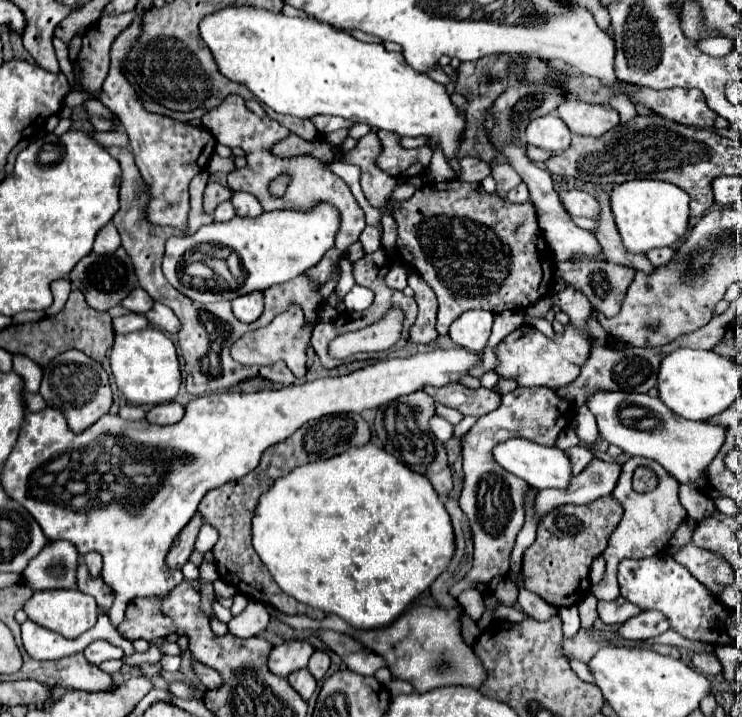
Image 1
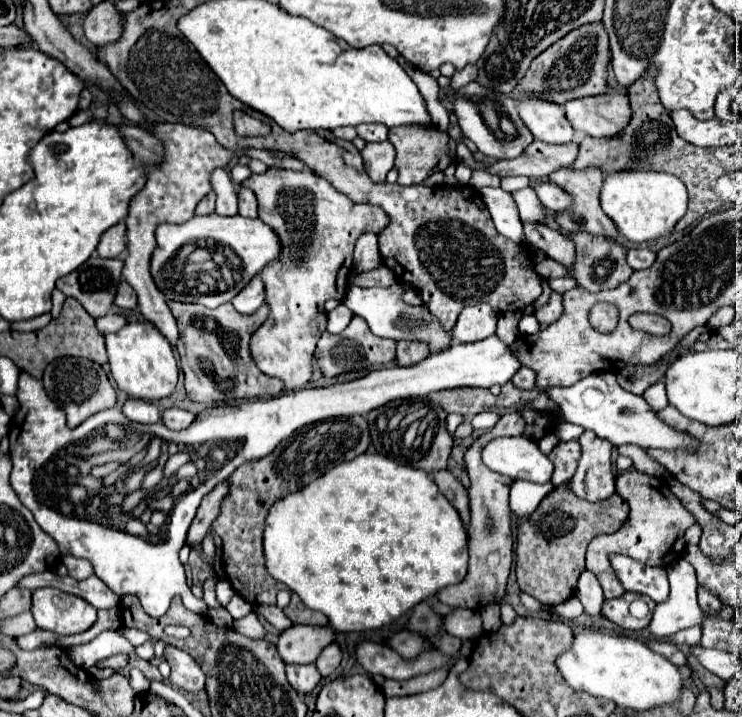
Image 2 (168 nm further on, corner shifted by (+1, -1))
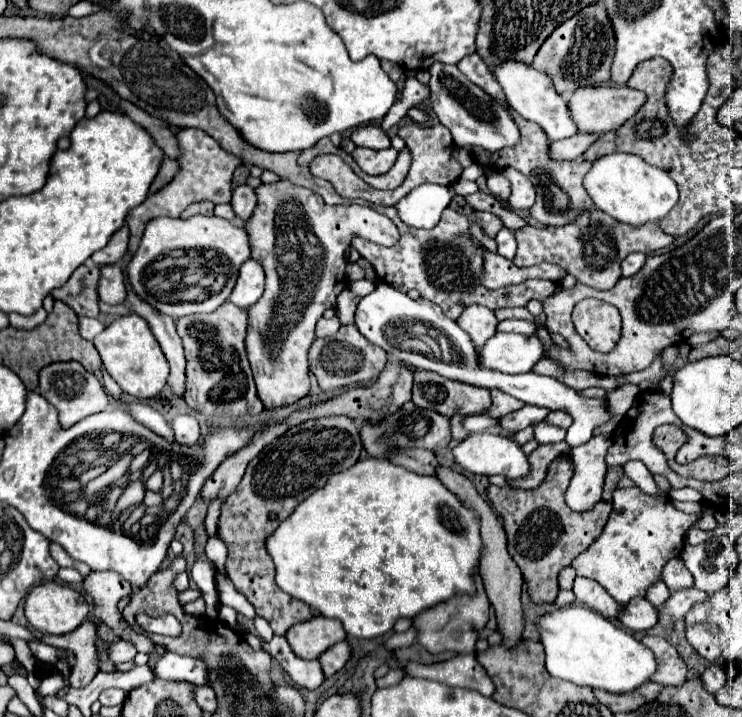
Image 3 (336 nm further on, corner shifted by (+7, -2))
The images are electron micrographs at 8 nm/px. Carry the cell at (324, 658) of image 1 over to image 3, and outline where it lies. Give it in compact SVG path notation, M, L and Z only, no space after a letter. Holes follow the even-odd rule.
M342 640L340 644L334 644L332 648L328 648L328 652L324 652L318 660L322 664L322 670L326 674L326 678L330 678L332 674L336 674L338 670L344 668L344 664L350 660L352 656L352 648L346 640Z

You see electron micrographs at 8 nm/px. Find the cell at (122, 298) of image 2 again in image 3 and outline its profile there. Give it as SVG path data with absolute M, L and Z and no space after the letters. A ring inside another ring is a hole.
M120 264L100 266L98 298L100 298L100 302L106 302L106 304L120 304L126 298L124 274L122 274Z

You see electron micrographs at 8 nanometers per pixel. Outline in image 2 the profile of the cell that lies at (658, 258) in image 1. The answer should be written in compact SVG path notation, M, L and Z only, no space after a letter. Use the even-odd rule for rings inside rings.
M634 247L628 251L628 265L632 269L648 269L656 261L656 253L644 247Z

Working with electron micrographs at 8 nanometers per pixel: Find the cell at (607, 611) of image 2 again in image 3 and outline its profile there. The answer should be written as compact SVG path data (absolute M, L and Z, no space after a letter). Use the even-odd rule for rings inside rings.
M632 598L620 614L620 620L632 630L650 630L658 622L658 610L646 598Z

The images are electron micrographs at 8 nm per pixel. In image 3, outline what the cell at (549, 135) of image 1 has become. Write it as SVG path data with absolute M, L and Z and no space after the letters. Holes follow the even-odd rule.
M504 60L494 68L494 78L502 86L508 104L526 120L536 122L550 140L562 140L568 136L574 136L578 132L570 112L568 112L568 102L556 92L550 76L544 72L532 68L530 64L518 62L518 60Z

